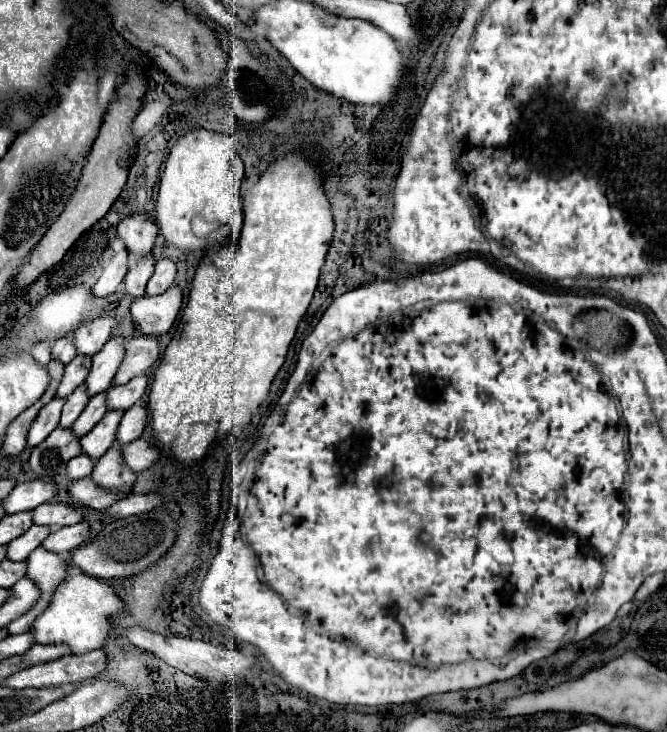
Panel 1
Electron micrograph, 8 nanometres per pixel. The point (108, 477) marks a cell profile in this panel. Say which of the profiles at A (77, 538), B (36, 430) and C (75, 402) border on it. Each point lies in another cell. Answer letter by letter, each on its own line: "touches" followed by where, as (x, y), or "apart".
A: apart
B: apart
C: apart

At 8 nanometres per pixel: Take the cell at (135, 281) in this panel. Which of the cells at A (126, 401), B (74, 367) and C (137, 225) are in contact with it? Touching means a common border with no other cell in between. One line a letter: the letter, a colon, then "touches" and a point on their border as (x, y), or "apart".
A: apart
B: apart
C: touches (142, 258)

